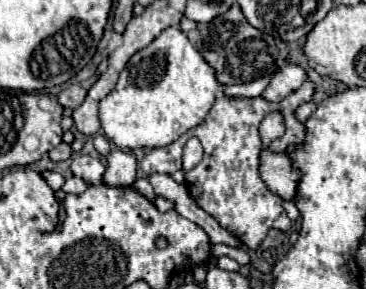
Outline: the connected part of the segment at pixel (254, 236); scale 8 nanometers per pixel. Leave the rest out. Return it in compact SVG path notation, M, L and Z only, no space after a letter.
M307 80L299 90L295 90L291 96L287 96L281 102L269 102L263 96L257 98L229 98L219 94L207 120L199 124L197 128L191 128L185 132L179 140L165 148L153 148L149 150L139 166L141 170L149 174L173 174L181 170L181 154L183 146L191 136L197 136L205 154L203 160L185 174L185 186L193 200L209 214L219 220L219 224L229 230L237 240L247 244L247 248L255 250L265 234L275 228L281 232L287 232L291 228L291 220L283 208L283 198L275 196L261 180L259 176L259 152L261 152L261 138L259 138L259 122L273 110L281 110L285 116L285 136L271 142L271 152L289 152L291 148L303 144L305 140L305 124L295 118L295 108L309 102L313 98L313 92L317 90L317 84Z

